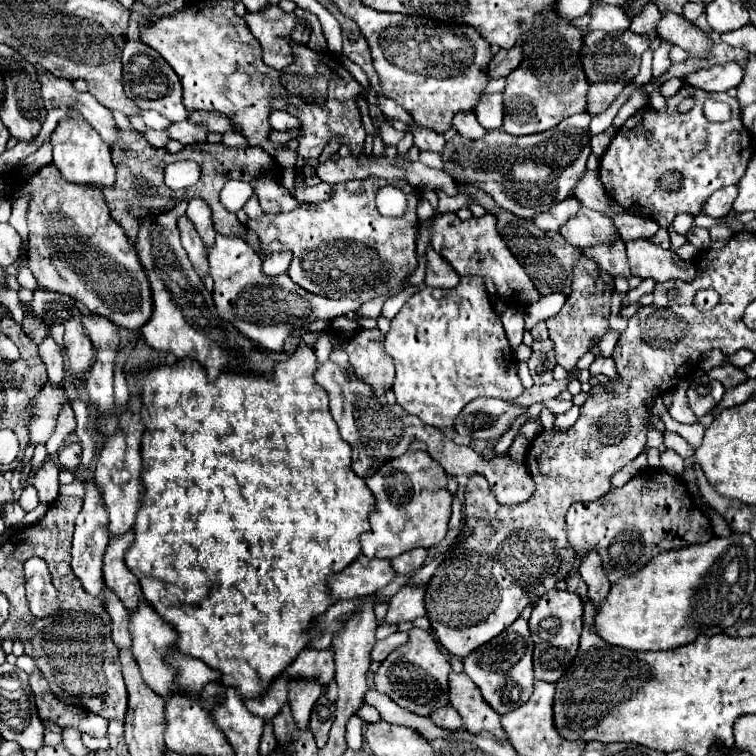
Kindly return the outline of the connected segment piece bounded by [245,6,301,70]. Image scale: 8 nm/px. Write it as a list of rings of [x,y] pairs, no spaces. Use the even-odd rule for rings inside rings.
[[[271,6],[265,12],[247,12],[245,22],[253,36],[261,42],[265,64],[283,70],[293,62],[295,54],[291,50],[291,32],[301,24],[293,12],[285,14],[279,6]]]

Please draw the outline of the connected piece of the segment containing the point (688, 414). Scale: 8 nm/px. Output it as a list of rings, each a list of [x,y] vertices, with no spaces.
[[[686,376],[679,380],[677,388],[673,390],[673,396],[675,396],[673,406],[669,408],[671,418],[677,420],[677,422],[681,422],[681,424],[695,424],[695,422],[697,422],[697,416],[691,412],[691,408],[689,408],[689,404],[687,404],[686,391],[690,381]]]

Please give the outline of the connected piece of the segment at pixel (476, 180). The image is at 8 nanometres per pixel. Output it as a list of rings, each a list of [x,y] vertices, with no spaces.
[[[587,112],[579,114],[579,120],[563,120],[563,122],[559,122],[545,136],[535,138],[541,152],[533,152],[533,136],[511,136],[511,134],[507,134],[503,130],[491,130],[479,140],[463,140],[457,134],[441,150],[441,158],[445,162],[445,172],[449,176],[453,176],[463,186],[475,186],[475,188],[487,192],[501,208],[511,210],[513,214],[531,220],[535,214],[547,212],[553,204],[569,198],[571,190],[575,188],[575,184],[583,176],[585,162],[587,162],[587,158],[591,154],[589,122],[591,122],[591,116]]]

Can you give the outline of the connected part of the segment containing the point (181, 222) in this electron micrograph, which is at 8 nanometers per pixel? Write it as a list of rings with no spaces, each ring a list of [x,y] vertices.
[[[181,216],[177,220],[177,226],[179,226],[179,234],[181,234],[181,244],[187,250],[189,260],[191,260],[195,272],[199,276],[207,276],[209,274],[209,264],[205,260],[205,244],[199,238],[199,234],[195,232],[193,222],[187,216]]]

